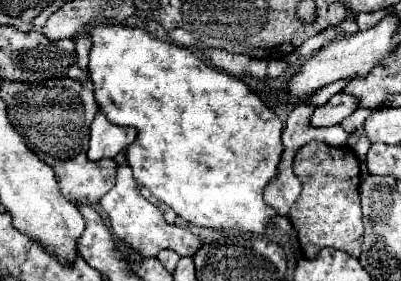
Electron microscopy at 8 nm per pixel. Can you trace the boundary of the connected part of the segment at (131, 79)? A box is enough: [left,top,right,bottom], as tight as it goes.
[88,25,284,235]

